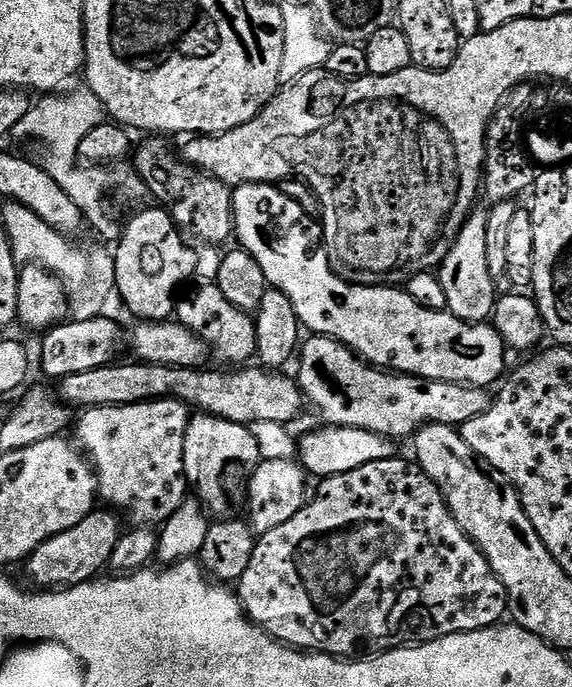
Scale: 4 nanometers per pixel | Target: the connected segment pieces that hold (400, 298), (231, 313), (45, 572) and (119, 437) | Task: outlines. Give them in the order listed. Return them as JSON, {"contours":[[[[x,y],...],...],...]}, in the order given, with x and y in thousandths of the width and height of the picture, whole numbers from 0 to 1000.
{"contours":[[[[476,265],[465,268],[414,268],[406,274],[406,323],[409,328],[409,344],[411,348],[420,348],[420,352],[416,352],[418,360],[437,368],[444,378],[451,381],[453,387],[456,387],[458,397],[463,400],[467,412],[479,416],[483,422],[491,424],[502,434],[507,434],[507,440],[510,440],[514,445],[514,456],[517,456],[526,473],[530,473],[540,485],[584,492],[594,501],[603,501],[607,507],[614,507],[622,517],[643,525],[645,530],[654,530],[661,536],[684,539],[687,541],[703,541],[710,547],[736,547],[747,553],[773,553],[776,556],[794,556],[795,559],[822,559],[829,565],[853,565],[879,544],[885,502],[879,492],[867,483],[858,470],[822,472],[792,460],[783,451],[762,453],[759,450],[748,450],[745,445],[734,444],[712,422],[699,421],[698,425],[698,418],[692,416],[619,413],[612,408],[603,408],[600,400],[591,399],[587,392],[582,390],[580,383],[573,380],[573,364],[566,360],[565,328],[559,328],[554,322],[551,325],[538,314],[531,316],[530,300],[503,281],[486,274],[491,272],[486,272]]],[[[357,410],[337,422],[330,431],[316,429],[304,443],[304,460],[313,470],[322,472],[346,492],[364,502],[369,517],[379,518],[392,533],[427,533],[449,517],[446,464],[416,445],[409,445],[388,428],[376,410]]],[[[163,742],[143,760],[136,760],[136,766],[129,766],[122,771],[115,771],[108,777],[101,777],[94,783],[87,783],[80,789],[73,789],[73,795],[66,795],[56,802],[54,809],[45,817],[49,825],[49,838],[65,850],[61,854],[70,856],[112,856],[105,859],[119,859],[128,853],[149,850],[152,844],[173,840],[175,833],[191,825],[191,815],[199,806],[201,792],[210,786],[213,779],[213,767],[210,769],[212,753],[201,744],[182,742],[189,745],[175,745]]],[[[288,579],[253,582],[250,588],[178,588],[142,600],[129,617],[131,639],[166,686],[173,721],[189,732],[184,735],[224,745],[238,766],[285,763],[332,716],[322,694],[330,590]]]]}

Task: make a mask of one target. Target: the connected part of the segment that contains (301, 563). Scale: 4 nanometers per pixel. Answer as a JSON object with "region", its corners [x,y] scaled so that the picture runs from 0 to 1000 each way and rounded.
{"region":[[[687,667],[684,670],[663,670],[661,672],[640,672],[640,678],[626,678],[622,684],[612,684],[601,690],[589,693],[568,693],[558,700],[559,712],[533,732],[528,742],[521,742],[521,748],[514,748],[514,754],[507,754],[507,760],[493,760],[493,766],[479,766],[479,771],[460,776],[448,786],[448,799],[437,806],[437,824],[430,824],[430,830],[416,846],[416,866],[420,878],[427,882],[427,889],[435,902],[442,908],[455,910],[463,920],[479,932],[490,933],[493,937],[503,939],[507,943],[521,943],[535,949],[563,949],[568,955],[586,955],[589,958],[636,958],[645,952],[663,952],[678,949],[685,943],[705,943],[715,937],[743,937],[753,932],[764,932],[774,926],[787,923],[808,923],[809,920],[827,920],[829,917],[843,917],[844,914],[860,914],[865,908],[876,907],[883,901],[885,892],[890,889],[886,860],[881,857],[878,847],[865,838],[858,830],[857,818],[839,803],[837,795],[809,774],[801,766],[801,760],[788,751],[781,732],[776,729],[774,719],[769,718],[766,707],[747,694],[734,683],[734,677],[719,668],[699,670],[701,667]]]}

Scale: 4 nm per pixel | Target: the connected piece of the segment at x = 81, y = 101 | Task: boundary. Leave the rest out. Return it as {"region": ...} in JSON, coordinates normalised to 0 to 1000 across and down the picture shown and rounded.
{"region":[[[143,125],[140,131],[122,134],[96,134],[75,138],[51,156],[49,163],[26,180],[19,199],[31,204],[63,204],[77,210],[75,245],[93,262],[126,288],[126,294],[142,306],[145,316],[168,332],[192,338],[199,329],[182,303],[185,285],[192,279],[212,277],[227,288],[245,288],[257,284],[250,262],[229,245],[203,239],[185,243],[178,239],[142,239],[138,213],[156,189],[187,176],[189,167],[178,148],[161,131]]]}

